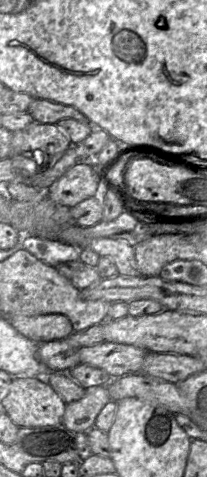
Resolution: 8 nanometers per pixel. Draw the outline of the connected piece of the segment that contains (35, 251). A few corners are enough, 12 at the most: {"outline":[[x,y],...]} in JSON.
{"outline":[[22,235],[22,248],[53,267],[80,259],[80,247]]}

